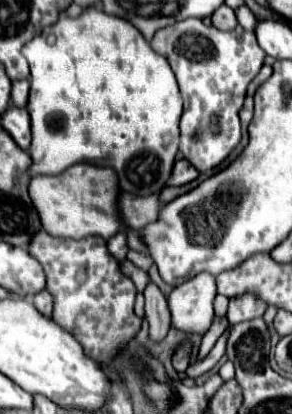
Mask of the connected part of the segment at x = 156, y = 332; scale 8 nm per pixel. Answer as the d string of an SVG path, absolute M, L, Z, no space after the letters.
M149 280L143 294L145 294L145 318L149 320L149 334L153 340L161 340L167 334L171 322L167 300L153 280Z

